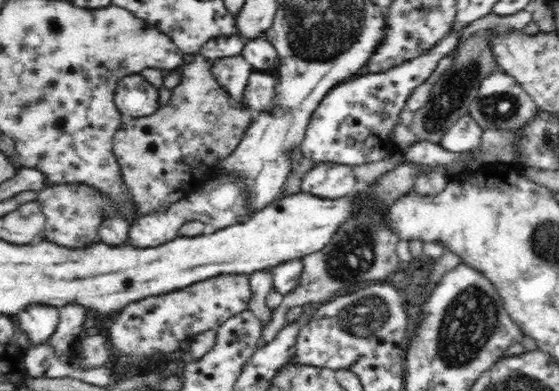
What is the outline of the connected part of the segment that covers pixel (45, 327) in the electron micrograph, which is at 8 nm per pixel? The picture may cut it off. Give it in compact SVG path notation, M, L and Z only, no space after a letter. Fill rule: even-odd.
M29 303L17 314L17 319L31 346L36 346L53 335L59 323L59 310L49 303Z

